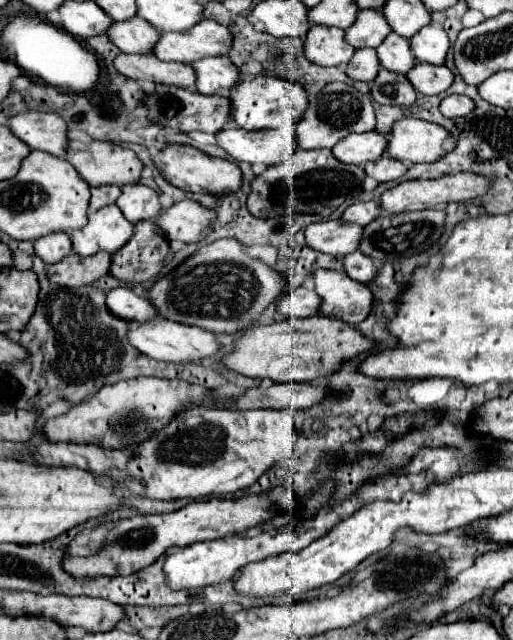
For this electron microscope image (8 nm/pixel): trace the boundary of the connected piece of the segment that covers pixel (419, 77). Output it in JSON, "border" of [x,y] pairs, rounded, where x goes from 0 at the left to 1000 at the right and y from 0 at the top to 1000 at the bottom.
{"border":[[[821,95],[805,108],[797,108],[793,120],[805,139],[825,148],[864,145],[883,127],[883,114],[867,102],[836,102]]]}

